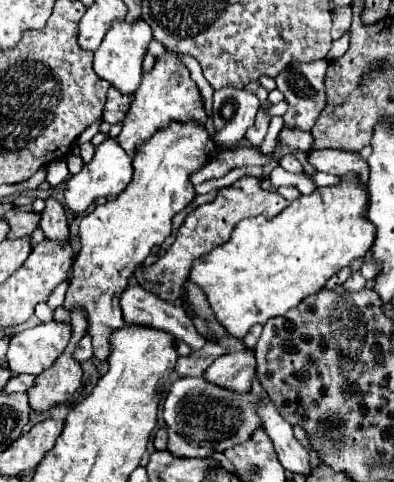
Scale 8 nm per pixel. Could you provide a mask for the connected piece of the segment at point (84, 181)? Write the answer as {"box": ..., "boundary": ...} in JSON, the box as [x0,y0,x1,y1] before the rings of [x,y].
{"box":[64,138,132,216],"boundary":[[[106,138],[98,148],[90,164],[86,164],[76,176],[70,176],[66,180],[64,188],[64,200],[70,210],[70,214],[78,216],[88,210],[90,204],[94,204],[100,196],[118,196],[132,180],[132,160],[126,156],[124,150],[120,150],[120,144],[112,138]]]}

